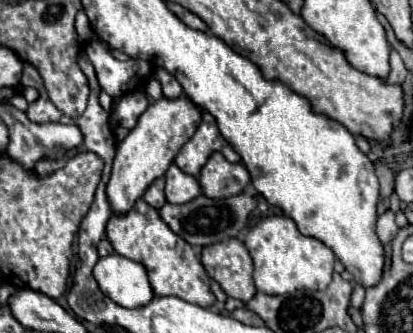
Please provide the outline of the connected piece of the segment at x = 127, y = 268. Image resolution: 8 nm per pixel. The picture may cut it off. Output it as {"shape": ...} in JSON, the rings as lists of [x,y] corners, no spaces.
{"shape":[[[120,254],[100,258],[94,266],[94,278],[102,294],[124,308],[138,308],[154,298],[146,268]]]}

